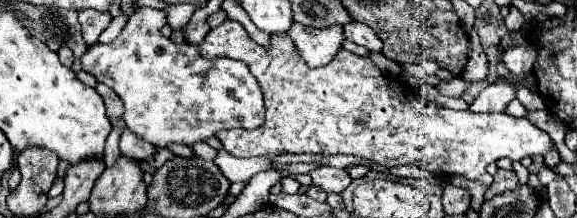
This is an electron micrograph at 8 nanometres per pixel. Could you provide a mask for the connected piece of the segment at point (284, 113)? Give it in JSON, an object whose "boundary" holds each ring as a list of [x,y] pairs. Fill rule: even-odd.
{"boundary":[[[226,19],[222,25],[214,27],[208,31],[208,35],[204,37],[204,41],[198,45],[198,53],[204,57],[204,59],[214,59],[214,57],[228,57],[228,59],[236,59],[236,61],[242,61],[246,63],[246,67],[250,69],[250,73],[258,79],[260,87],[262,87],[262,95],[264,95],[264,103],[266,103],[266,123],[254,131],[246,131],[246,129],[228,129],[228,131],[220,131],[216,137],[220,139],[220,143],[224,145],[224,149],[234,155],[234,157],[258,157],[258,155],[264,155],[264,157],[274,157],[274,155],[282,155],[282,153],[314,153],[314,155],[354,155],[354,157],[362,157],[362,159],[368,159],[368,161],[374,161],[378,165],[384,165],[384,167],[396,167],[396,165],[416,165],[416,167],[422,167],[426,169],[428,173],[432,175],[464,175],[466,179],[478,179],[486,167],[502,157],[508,157],[512,161],[520,161],[524,157],[532,157],[532,155],[544,155],[548,149],[554,147],[552,139],[548,137],[548,133],[540,131],[536,125],[532,125],[528,119],[516,119],[516,117],[510,117],[506,113],[472,113],[472,111],[452,111],[452,109],[444,109],[444,107],[438,107],[436,103],[432,101],[426,101],[418,95],[412,95],[412,93],[402,93],[396,89],[396,79],[390,79],[386,77],[374,63],[370,57],[360,57],[356,53],[350,53],[346,49],[340,49],[334,57],[334,61],[330,61],[328,65],[324,67],[318,67],[318,69],[312,69],[306,65],[304,59],[300,59],[298,55],[298,49],[294,47],[294,41],[288,37],[288,33],[282,33],[282,35],[270,35],[270,47],[262,47],[258,45],[256,41],[250,39],[250,35],[246,33],[246,29],[238,23],[238,21],[230,21]]]}

